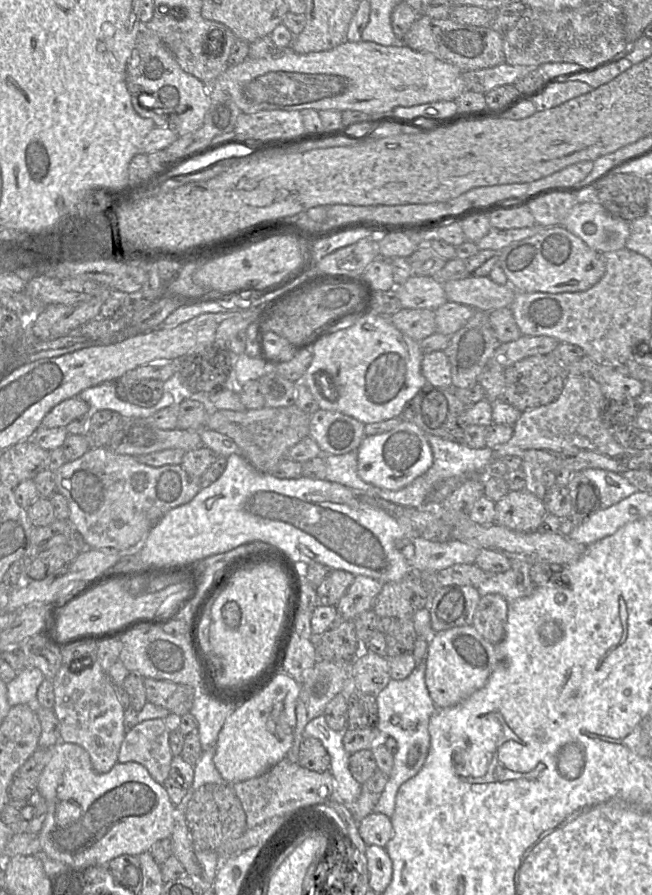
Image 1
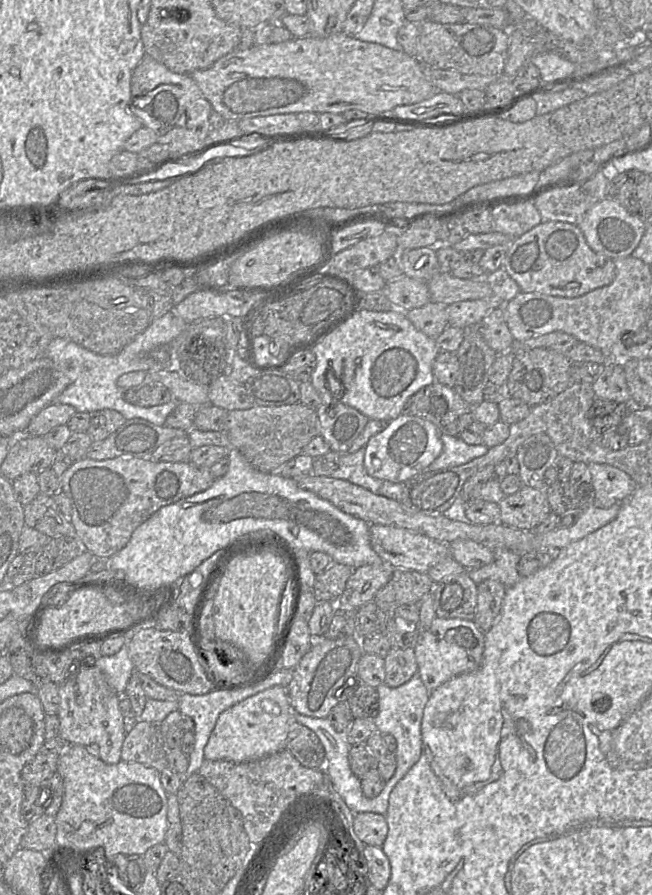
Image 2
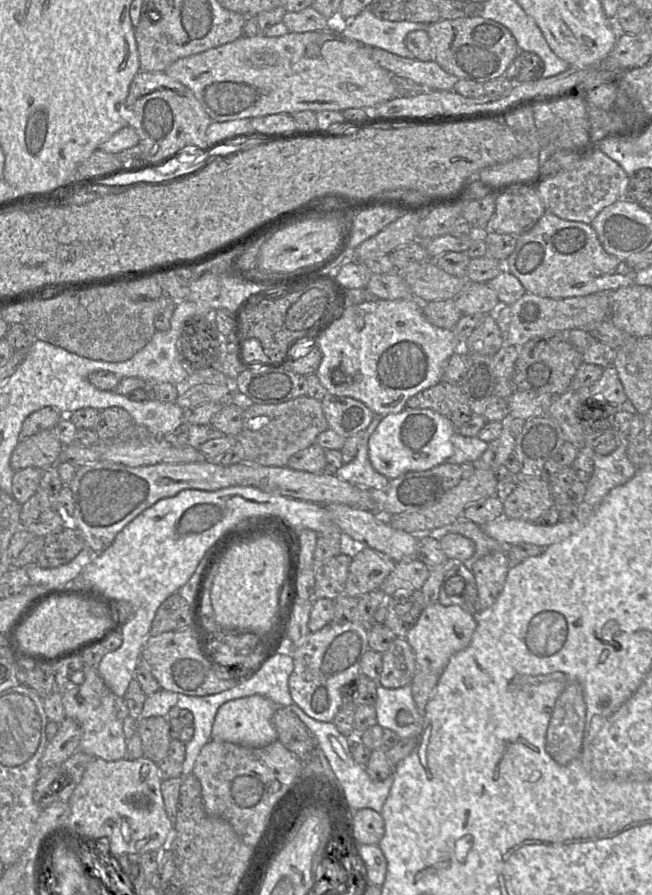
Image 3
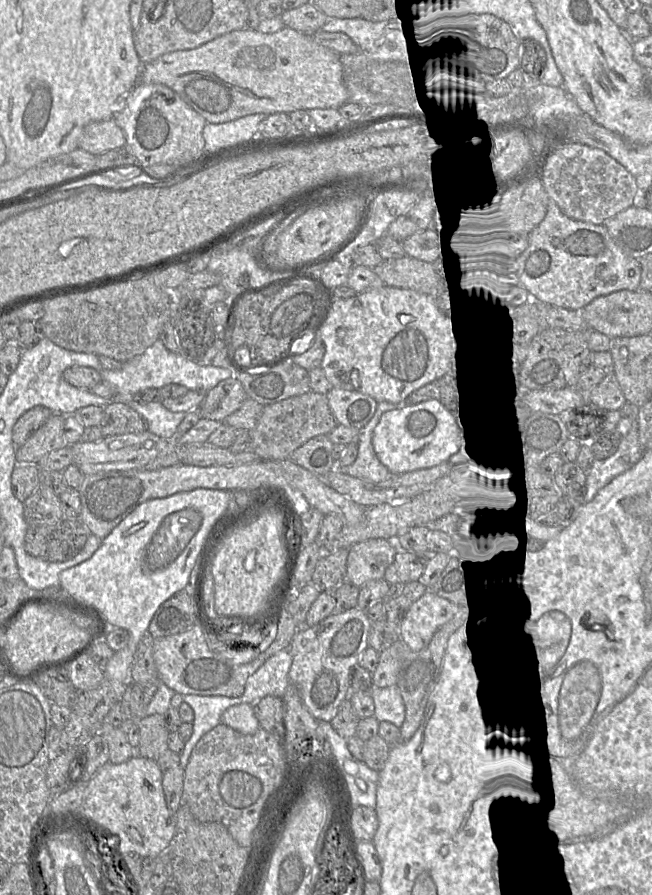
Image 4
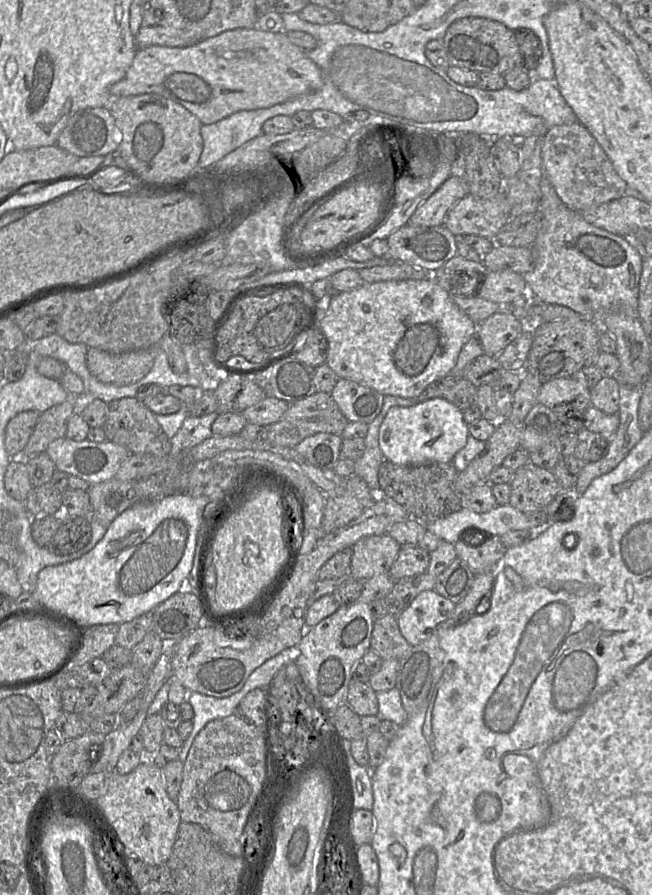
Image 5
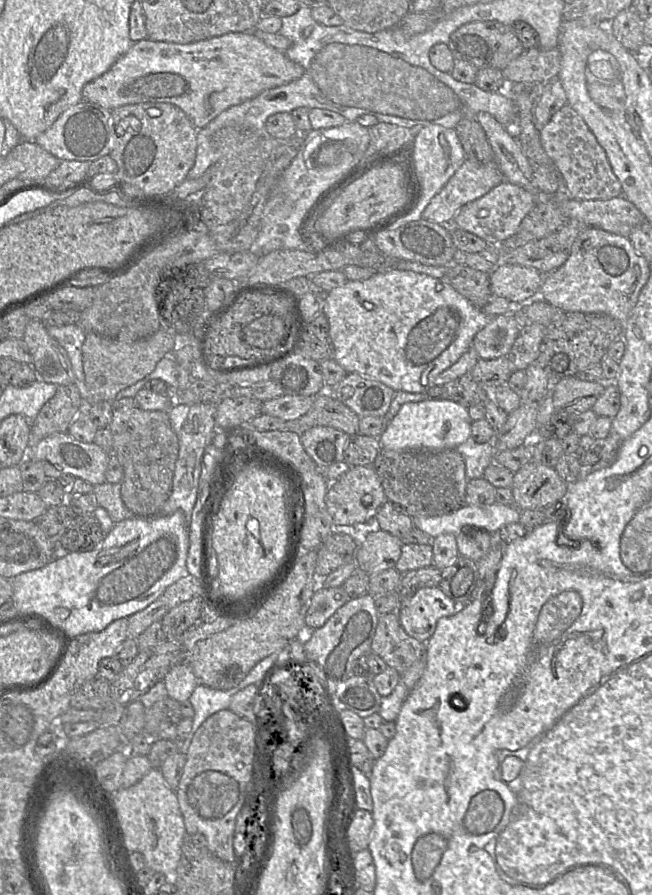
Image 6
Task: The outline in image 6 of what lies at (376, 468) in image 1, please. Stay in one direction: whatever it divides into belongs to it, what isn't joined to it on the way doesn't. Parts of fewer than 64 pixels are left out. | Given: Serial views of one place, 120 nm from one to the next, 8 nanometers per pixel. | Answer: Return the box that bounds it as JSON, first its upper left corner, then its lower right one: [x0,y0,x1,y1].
[378,399,471,450]

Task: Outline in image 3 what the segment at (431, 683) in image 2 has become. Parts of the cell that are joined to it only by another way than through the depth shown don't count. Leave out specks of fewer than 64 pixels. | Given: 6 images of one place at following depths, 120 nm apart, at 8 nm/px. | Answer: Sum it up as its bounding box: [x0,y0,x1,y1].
[406,602,477,671]

